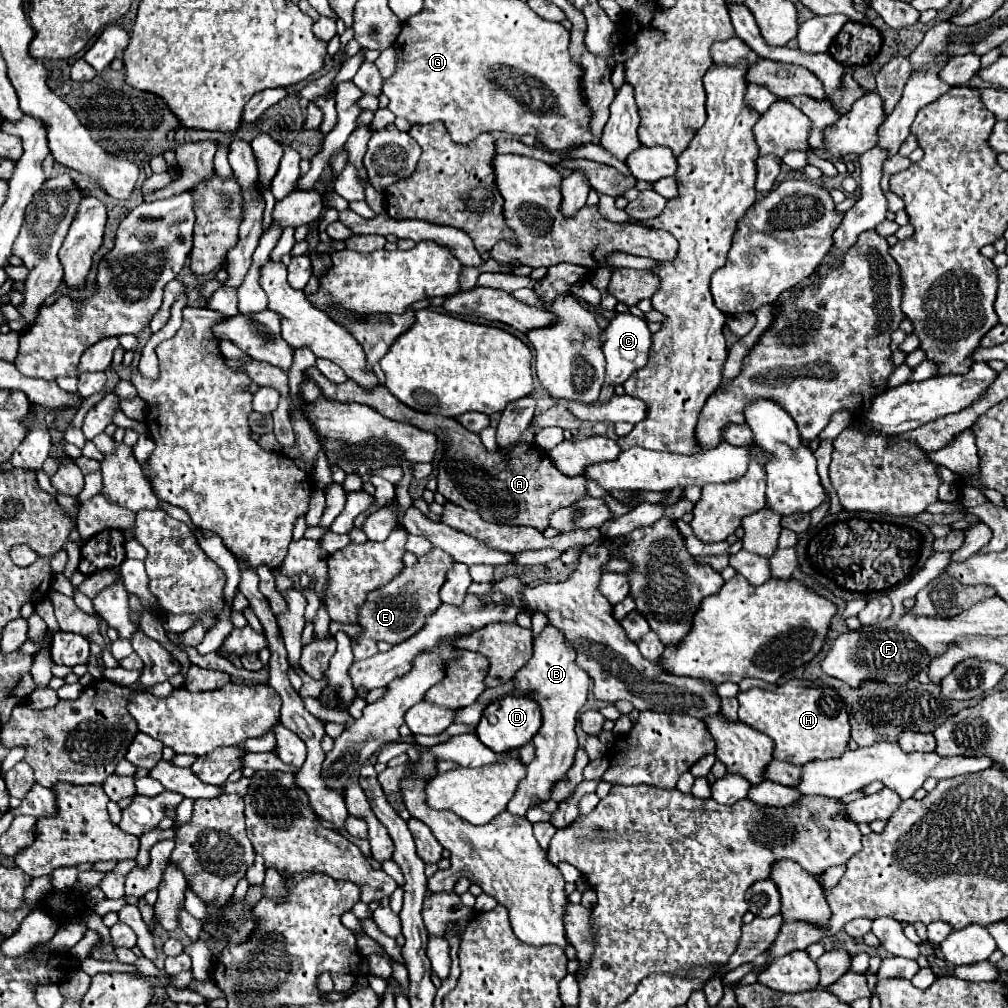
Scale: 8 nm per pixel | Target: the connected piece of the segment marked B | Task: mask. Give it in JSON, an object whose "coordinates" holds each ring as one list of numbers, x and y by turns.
{"coordinates":[[545,625,543,631,533,641,533,657,527,661,523,669,519,669,513,677,513,691,509,695,525,695,531,693,533,701,539,705,543,715,543,725,535,735,537,755,527,767,527,777,521,781,515,797,509,801,507,811,515,813,515,817,525,817,525,813,539,803,549,799,551,787,565,777,565,773,573,767,575,751,577,751,577,711,585,705,589,675,575,663,575,649,567,647,565,635,557,631,553,625]]}

